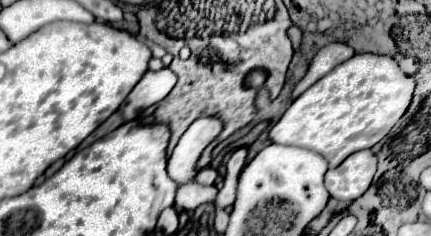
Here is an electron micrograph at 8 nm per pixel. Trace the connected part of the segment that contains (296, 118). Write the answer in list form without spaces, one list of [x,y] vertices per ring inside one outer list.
[[[354,54],[290,104],[270,130],[270,140],[318,152],[336,168],[350,154],[380,142],[408,110],[412,92],[414,78],[404,74],[392,56]]]

